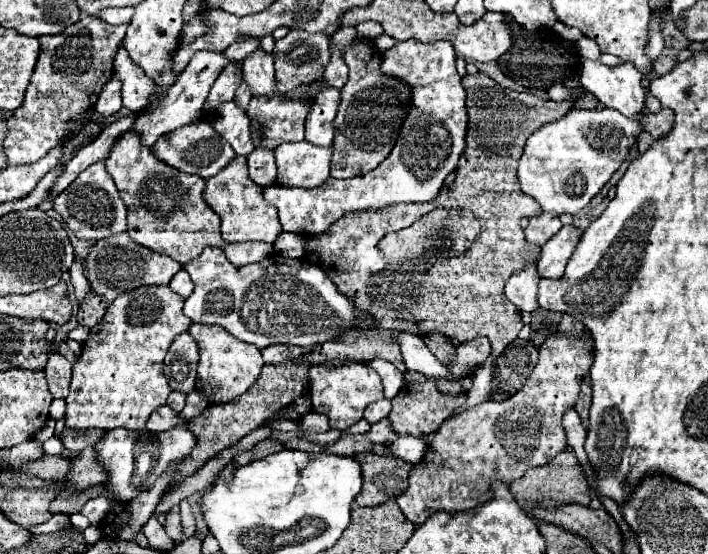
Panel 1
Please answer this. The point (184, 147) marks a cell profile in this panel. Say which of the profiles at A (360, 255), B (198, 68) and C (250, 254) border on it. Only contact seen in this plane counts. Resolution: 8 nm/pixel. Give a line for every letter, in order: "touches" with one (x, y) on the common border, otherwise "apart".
A: apart
B: touches (175, 129)
C: touches (173, 167)

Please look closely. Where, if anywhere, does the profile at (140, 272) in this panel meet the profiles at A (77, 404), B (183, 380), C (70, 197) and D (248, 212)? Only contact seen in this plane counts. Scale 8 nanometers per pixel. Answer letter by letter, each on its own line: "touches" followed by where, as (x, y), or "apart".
A: touches (137, 287)
B: apart
C: touches (109, 236)
D: apart

